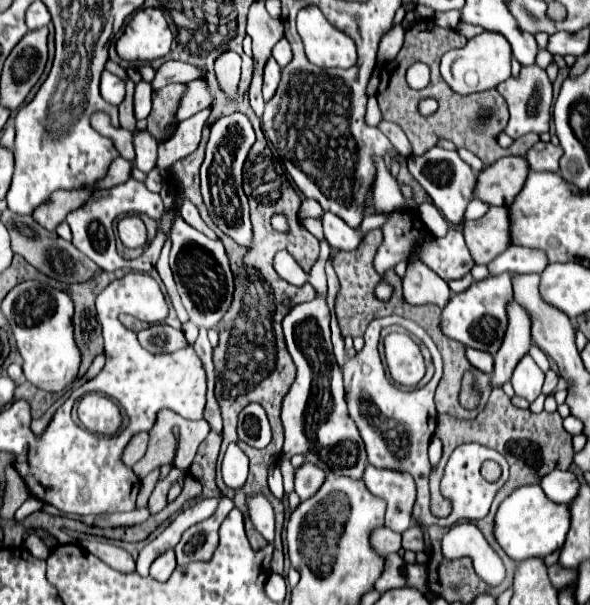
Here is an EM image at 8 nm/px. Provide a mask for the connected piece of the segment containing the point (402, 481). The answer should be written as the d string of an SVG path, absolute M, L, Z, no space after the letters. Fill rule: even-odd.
M369 464L363 482L373 496L387 502L385 526L395 532L405 532L411 526L411 508L415 502L413 478L395 470L379 470Z

